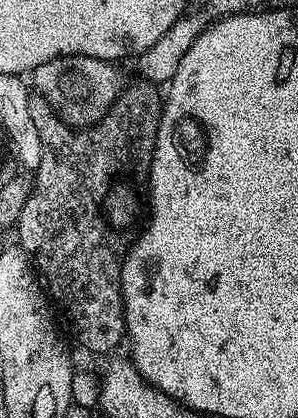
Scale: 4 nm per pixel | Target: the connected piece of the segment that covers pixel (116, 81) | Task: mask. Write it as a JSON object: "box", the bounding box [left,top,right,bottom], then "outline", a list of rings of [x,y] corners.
{"box":[32,55,124,129],"outline":[[[59,55],[52,61],[44,61],[32,72],[32,87],[50,105],[50,110],[71,129],[85,129],[106,118],[110,106],[124,90],[122,75],[109,59],[84,57],[83,55]]]}

